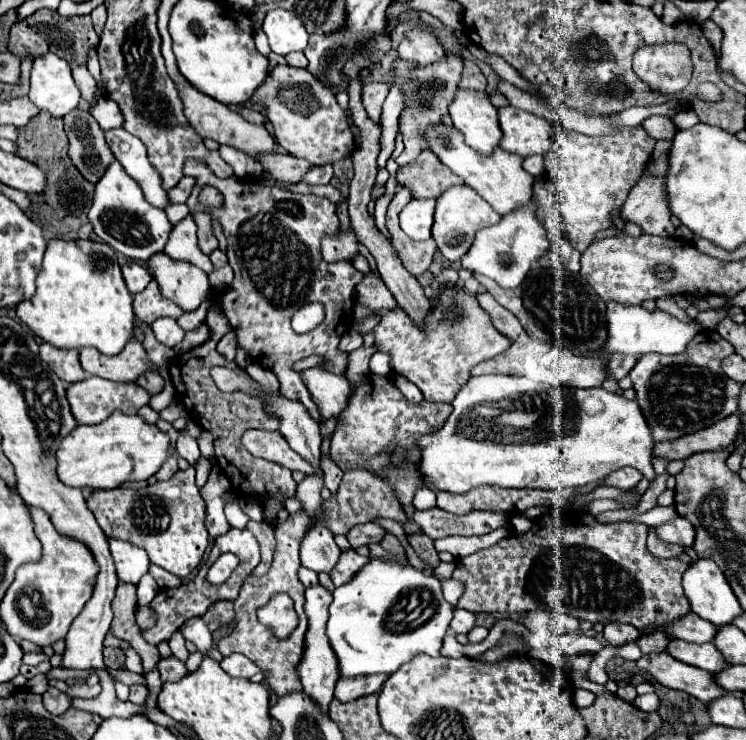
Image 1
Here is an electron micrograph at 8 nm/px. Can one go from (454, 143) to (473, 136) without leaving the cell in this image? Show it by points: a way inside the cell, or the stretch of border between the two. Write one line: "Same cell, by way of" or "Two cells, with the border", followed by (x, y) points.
Two cells, with the border (454, 127), (462, 133), (464, 142), (470, 148), (473, 148), (478, 154), (485, 157), (492, 155), (494, 150), (501, 147)

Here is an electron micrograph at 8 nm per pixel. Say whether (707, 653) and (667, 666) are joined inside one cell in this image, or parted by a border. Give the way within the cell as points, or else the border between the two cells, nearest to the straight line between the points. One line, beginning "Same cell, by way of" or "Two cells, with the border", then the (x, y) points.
Two cells, with the border (667, 651), (677, 661), (684, 662), (684, 664), (689, 664), (697, 669), (706, 670), (706, 672), (714, 675)

